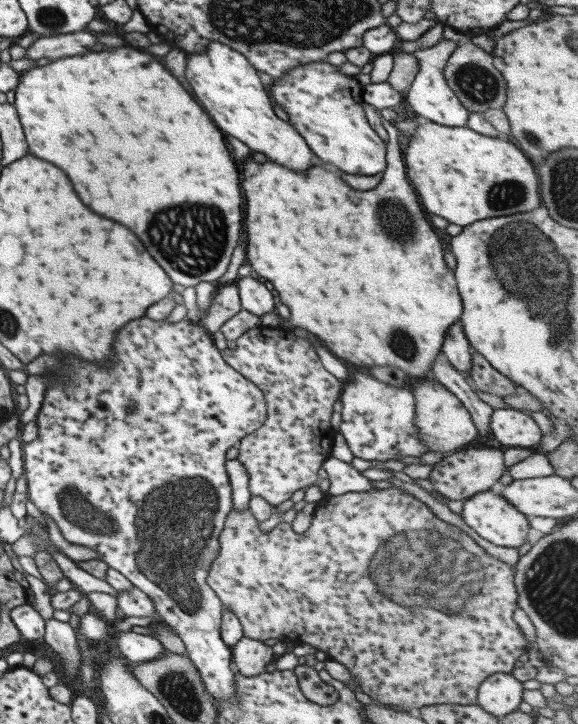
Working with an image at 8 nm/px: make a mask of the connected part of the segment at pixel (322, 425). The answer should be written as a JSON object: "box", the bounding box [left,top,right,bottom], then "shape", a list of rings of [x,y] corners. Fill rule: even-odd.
{"box":[220,325,343,508],"shape":[[[260,325],[234,342],[235,348],[220,350],[222,357],[262,392],[266,406],[263,424],[238,442],[235,460],[247,472],[250,496],[259,496],[274,508],[296,490],[319,481],[317,470],[330,457],[335,434],[329,425],[331,406],[340,398],[343,382],[325,371],[313,347],[287,328]]]}

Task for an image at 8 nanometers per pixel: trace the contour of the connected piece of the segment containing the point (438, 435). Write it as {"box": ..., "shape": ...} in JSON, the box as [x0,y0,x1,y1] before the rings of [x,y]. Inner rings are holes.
{"box":[412,378,478,454],"shape":[[[423,378],[412,390],[415,399],[414,427],[418,439],[426,445],[426,452],[449,454],[463,448],[463,445],[478,436],[476,426],[461,401],[442,384]]]}

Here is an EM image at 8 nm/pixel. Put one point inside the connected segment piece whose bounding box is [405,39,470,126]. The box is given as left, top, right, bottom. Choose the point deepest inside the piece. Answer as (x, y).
(430, 98)

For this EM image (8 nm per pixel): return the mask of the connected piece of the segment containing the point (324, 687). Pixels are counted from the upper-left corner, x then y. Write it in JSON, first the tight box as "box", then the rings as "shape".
{"box":[293,665,338,706],"shape":[[[297,665],[293,668],[297,686],[305,699],[321,706],[335,703],[338,698],[337,690],[329,684],[325,684],[319,676],[318,671],[313,667]]]}

